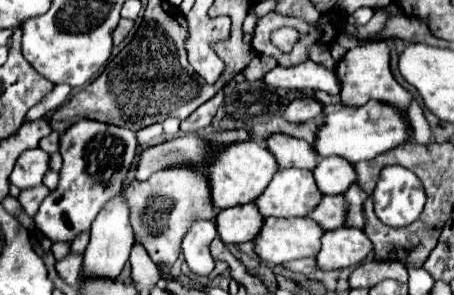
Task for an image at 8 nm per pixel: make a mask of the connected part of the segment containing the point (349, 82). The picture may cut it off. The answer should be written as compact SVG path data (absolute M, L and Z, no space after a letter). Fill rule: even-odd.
M386 40L348 50L344 58L336 64L336 76L340 80L340 100L344 106L358 108L364 106L368 98L376 98L376 100L384 100L386 104L396 104L396 108L406 112L412 100L412 94L396 82L390 70L390 46L386 44Z

